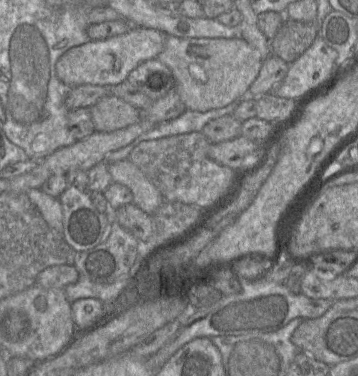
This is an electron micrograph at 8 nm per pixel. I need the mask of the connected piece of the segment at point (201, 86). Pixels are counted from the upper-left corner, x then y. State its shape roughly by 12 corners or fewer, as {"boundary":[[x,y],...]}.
{"boundary":[[166,35],[157,58],[187,110],[248,96],[263,57],[243,38]]}

